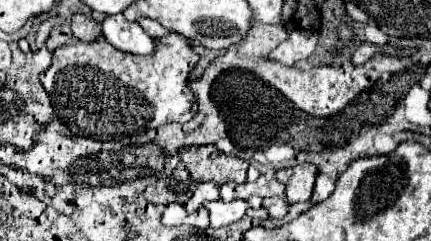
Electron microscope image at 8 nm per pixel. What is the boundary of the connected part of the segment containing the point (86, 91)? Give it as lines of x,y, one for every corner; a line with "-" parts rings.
169,33
167,37
155,41
157,51
151,57
133,57
129,53
121,53
105,39
99,39
97,43
105,45
85,45
83,41
73,41
71,45
55,49
53,65
41,75
41,83
51,99
55,115
73,133
91,137
91,141
119,141
119,137
137,137
147,129
167,123
185,123
197,113
197,101
187,85
187,77
199,61
199,55
191,51
191,45
183,35

